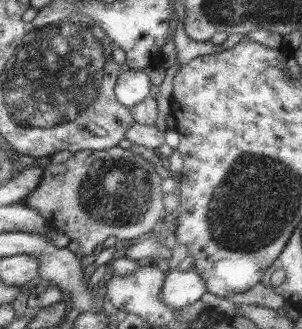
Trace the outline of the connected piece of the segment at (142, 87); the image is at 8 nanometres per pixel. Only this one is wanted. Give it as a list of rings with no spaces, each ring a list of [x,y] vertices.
[[[143,71],[121,72],[115,83],[114,95],[117,103],[129,109],[150,95],[149,78]]]

